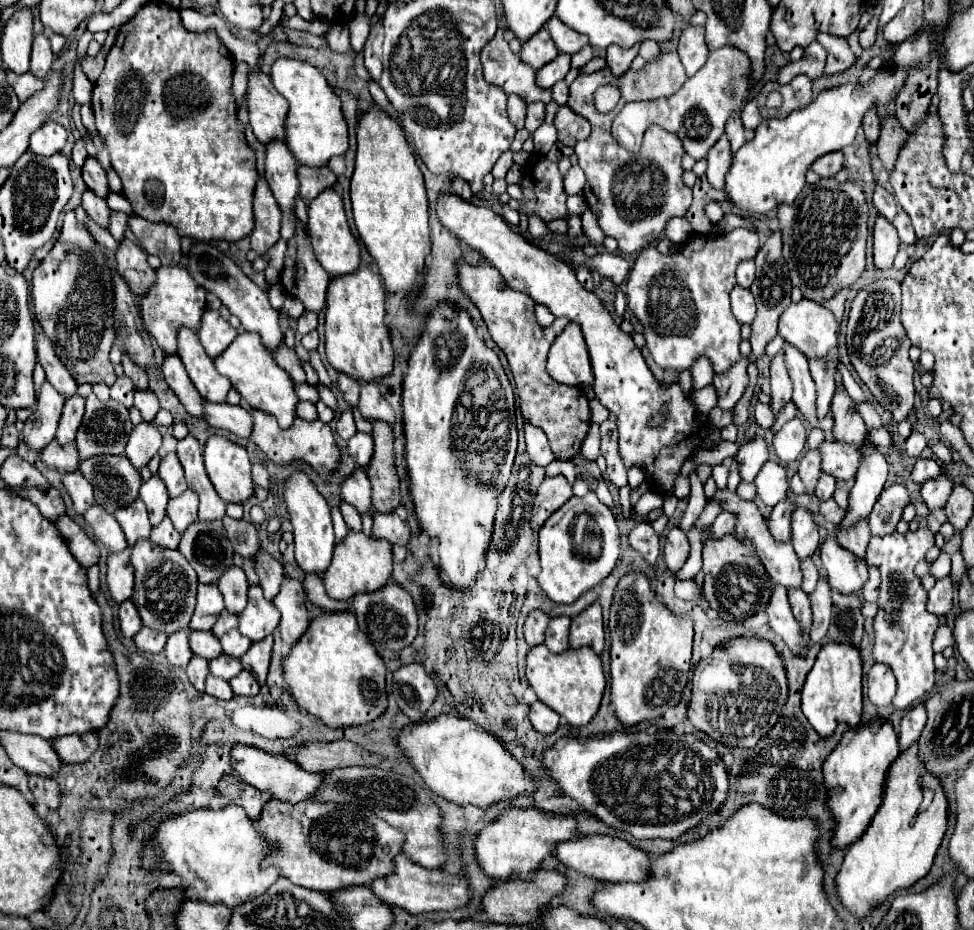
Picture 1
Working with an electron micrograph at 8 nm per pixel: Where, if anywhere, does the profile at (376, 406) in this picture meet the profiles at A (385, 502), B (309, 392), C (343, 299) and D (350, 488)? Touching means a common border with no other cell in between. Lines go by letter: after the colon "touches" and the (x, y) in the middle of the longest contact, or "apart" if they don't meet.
A: touches (381, 420)
B: apart
C: touches (370, 382)
D: apart

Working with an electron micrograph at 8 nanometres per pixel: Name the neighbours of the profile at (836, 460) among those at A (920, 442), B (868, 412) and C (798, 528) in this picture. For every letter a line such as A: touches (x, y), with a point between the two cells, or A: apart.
A: apart
B: apart
C: apart

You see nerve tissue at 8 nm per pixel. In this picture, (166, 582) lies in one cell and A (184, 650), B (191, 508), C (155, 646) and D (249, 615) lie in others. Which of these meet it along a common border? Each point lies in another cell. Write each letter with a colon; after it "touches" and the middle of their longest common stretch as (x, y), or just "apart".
A: touches (177, 631)
B: apart
C: touches (155, 630)
D: apart

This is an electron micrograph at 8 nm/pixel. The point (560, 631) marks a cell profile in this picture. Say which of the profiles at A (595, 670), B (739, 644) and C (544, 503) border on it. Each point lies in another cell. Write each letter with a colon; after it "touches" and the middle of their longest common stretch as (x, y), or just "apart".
A: touches (554, 651)
B: apart
C: apart

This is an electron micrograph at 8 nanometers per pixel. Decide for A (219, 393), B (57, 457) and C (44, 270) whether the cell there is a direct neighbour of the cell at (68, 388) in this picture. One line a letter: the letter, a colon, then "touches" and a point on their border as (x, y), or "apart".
A: apart
B: apart
C: touches (56, 353)

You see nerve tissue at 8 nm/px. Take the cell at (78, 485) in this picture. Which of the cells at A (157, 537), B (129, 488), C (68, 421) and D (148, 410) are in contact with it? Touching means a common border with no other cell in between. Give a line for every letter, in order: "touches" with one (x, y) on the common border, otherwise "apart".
A: apart
B: touches (88, 482)
C: apart
D: apart

